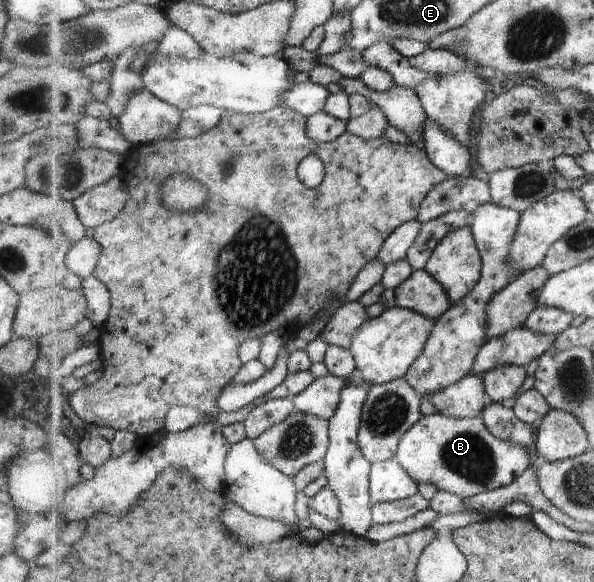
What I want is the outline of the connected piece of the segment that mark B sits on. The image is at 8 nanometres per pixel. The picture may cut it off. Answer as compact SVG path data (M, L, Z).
M431 414L421 418L400 441L395 459L419 484L433 484L461 497L473 497L486 491L511 485L530 468L529 448L517 442L505 441L493 435L481 417L454 418L443 414Z

